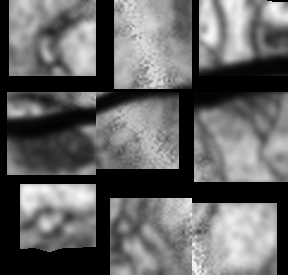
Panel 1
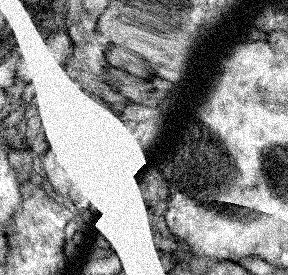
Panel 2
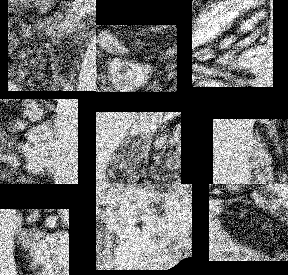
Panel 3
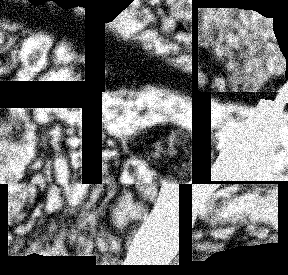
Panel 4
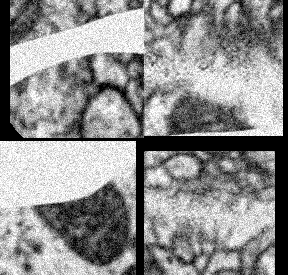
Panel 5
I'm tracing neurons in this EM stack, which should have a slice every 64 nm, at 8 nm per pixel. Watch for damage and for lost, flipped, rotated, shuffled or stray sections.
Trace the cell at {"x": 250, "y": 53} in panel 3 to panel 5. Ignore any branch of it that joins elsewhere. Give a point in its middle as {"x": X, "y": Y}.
{"x": 114, "y": 4}

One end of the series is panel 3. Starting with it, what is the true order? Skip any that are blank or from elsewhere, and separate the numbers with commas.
3, 4, 1, 2, 5

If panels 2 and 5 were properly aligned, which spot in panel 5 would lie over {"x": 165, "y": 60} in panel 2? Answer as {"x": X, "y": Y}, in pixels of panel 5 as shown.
{"x": 59, "y": 0}

